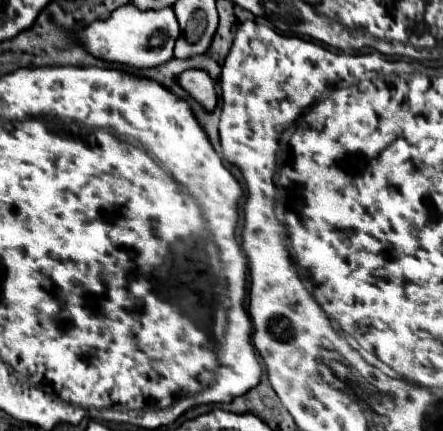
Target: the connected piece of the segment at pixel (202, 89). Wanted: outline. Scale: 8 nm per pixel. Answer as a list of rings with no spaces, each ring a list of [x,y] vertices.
[[[186,71],[184,75],[180,75],[180,87],[190,93],[190,97],[200,103],[206,111],[214,111],[216,109],[216,91],[212,85],[212,79],[208,77],[206,71]]]

